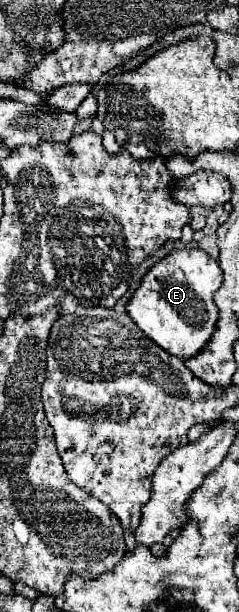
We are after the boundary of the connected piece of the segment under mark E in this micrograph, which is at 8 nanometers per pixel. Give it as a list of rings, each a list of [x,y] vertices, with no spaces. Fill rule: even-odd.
[[[173,251],[143,277],[141,287],[127,303],[127,313],[137,323],[137,327],[169,355],[191,359],[211,341],[215,333],[219,309],[213,303],[213,295],[223,283],[221,275],[223,271],[219,263],[207,257],[205,251]]]

